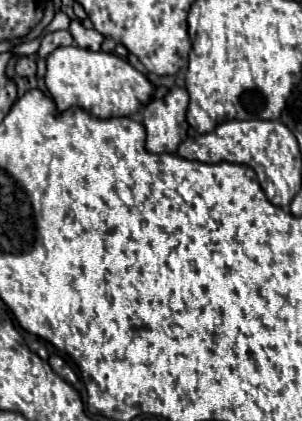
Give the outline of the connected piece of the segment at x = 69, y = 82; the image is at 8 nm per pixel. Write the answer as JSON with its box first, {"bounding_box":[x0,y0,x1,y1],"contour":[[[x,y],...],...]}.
{"bounding_box":[44,45,154,119],"contour":[[[70,45],[50,53],[46,63],[48,71],[44,79],[58,111],[66,111],[68,107],[76,105],[98,119],[128,117],[154,97],[154,85],[148,81],[148,77],[114,53],[90,51]]]}

